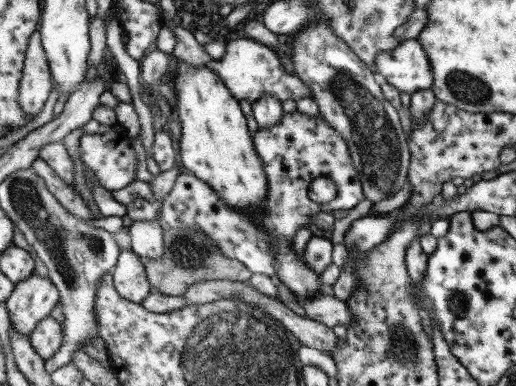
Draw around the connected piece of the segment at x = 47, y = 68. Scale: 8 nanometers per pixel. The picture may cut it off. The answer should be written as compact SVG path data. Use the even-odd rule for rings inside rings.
M40 30L30 36L26 63L21 80L21 99L24 112L32 118L42 111L52 93L53 75Z

